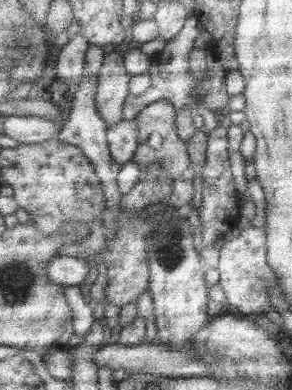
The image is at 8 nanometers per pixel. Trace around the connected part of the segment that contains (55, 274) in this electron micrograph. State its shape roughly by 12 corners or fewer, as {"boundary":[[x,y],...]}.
{"boundary":[[55,257],[51,281],[77,287],[89,277],[87,259]]}

